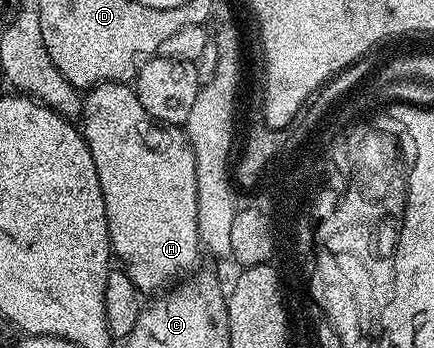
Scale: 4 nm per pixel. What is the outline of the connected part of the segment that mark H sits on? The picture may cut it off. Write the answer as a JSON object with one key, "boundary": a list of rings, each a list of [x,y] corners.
{"boundary":[[[100,82],[84,95],[79,115],[80,125],[83,127],[85,143],[95,160],[95,172],[99,172],[99,188],[103,192],[103,200],[107,208],[107,224],[109,225],[109,245],[112,253],[119,261],[120,269],[141,289],[142,295],[153,296],[166,288],[172,287],[182,276],[189,276],[198,269],[203,247],[199,228],[197,227],[197,177],[195,176],[195,154],[189,143],[184,129],[167,126],[164,122],[157,121],[143,108],[136,89],[132,85],[123,82]]]}

